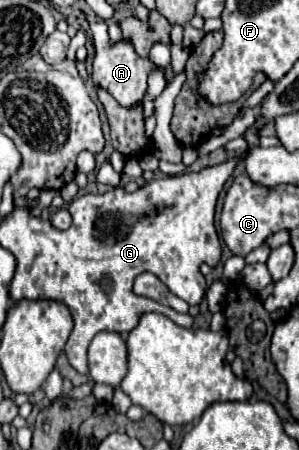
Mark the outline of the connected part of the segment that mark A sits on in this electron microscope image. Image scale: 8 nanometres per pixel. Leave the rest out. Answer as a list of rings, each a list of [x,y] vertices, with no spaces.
[[[92,22],[90,24],[90,32],[92,32],[92,40],[96,46],[96,56],[92,62],[92,82],[104,90],[108,90],[122,106],[136,106],[142,102],[144,98],[144,90],[146,90],[146,78],[148,72],[152,70],[150,60],[140,58],[130,42],[118,42],[118,44],[110,44],[108,42],[108,26],[106,22]]]

